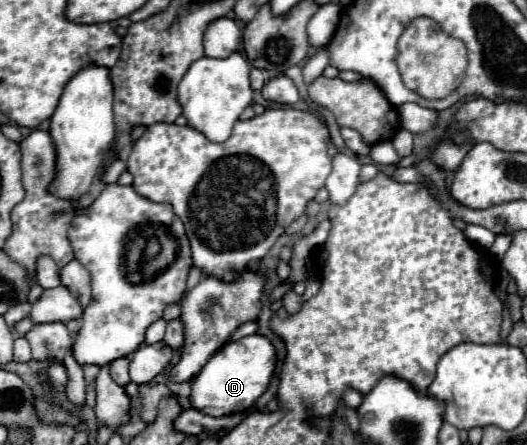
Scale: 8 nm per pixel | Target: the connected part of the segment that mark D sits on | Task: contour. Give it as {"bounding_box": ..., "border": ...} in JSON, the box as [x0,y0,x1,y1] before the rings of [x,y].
{"bounding_box":[192,334,278,416],"border":[[[262,334],[244,336],[236,342],[226,344],[206,362],[202,372],[192,380],[192,408],[198,408],[200,412],[206,412],[210,416],[224,416],[226,412],[240,412],[252,408],[254,402],[270,386],[276,360],[278,352],[274,344]]]}

